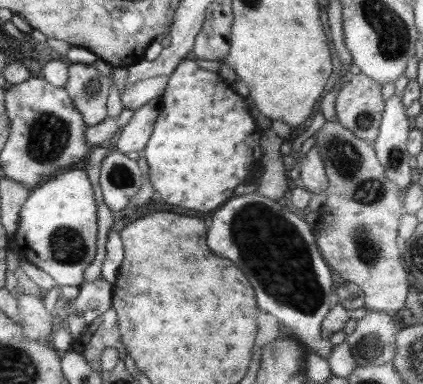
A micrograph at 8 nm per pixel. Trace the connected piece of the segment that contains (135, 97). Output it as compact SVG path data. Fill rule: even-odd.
M113 68L112 79L118 85L123 108L135 111L153 98L159 98L164 94L169 76L158 75L140 79L126 87L126 68Z

